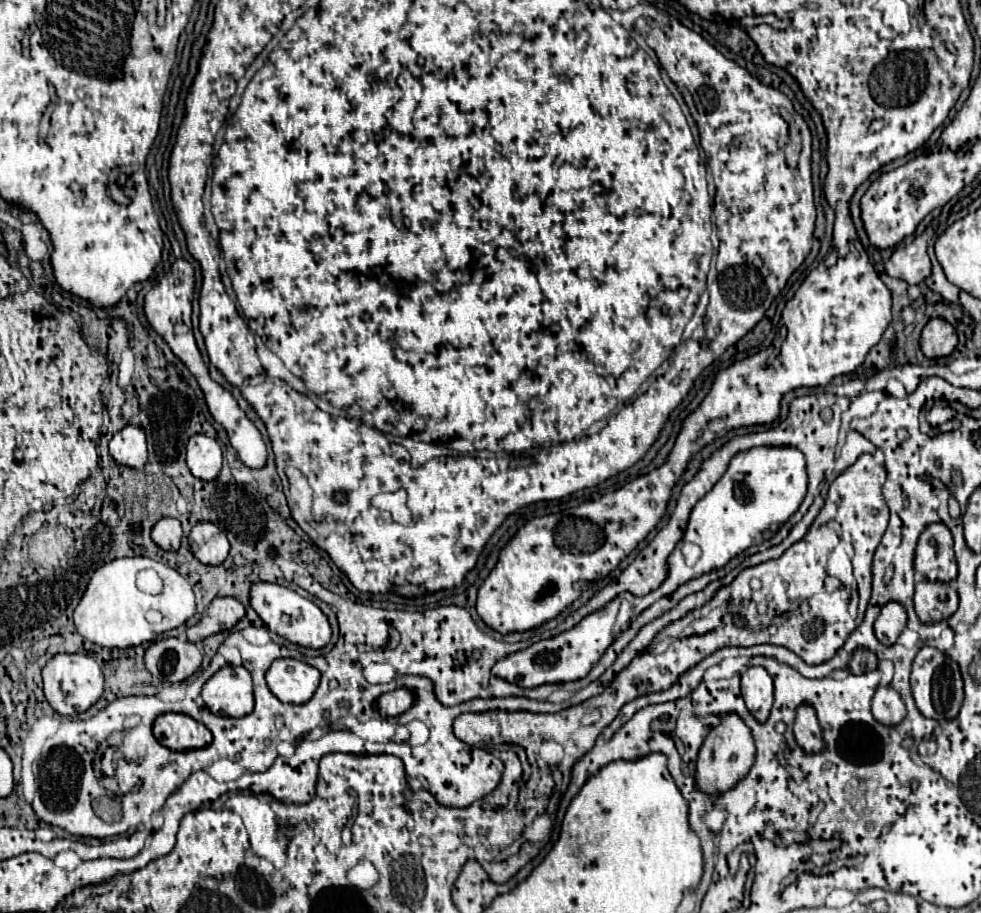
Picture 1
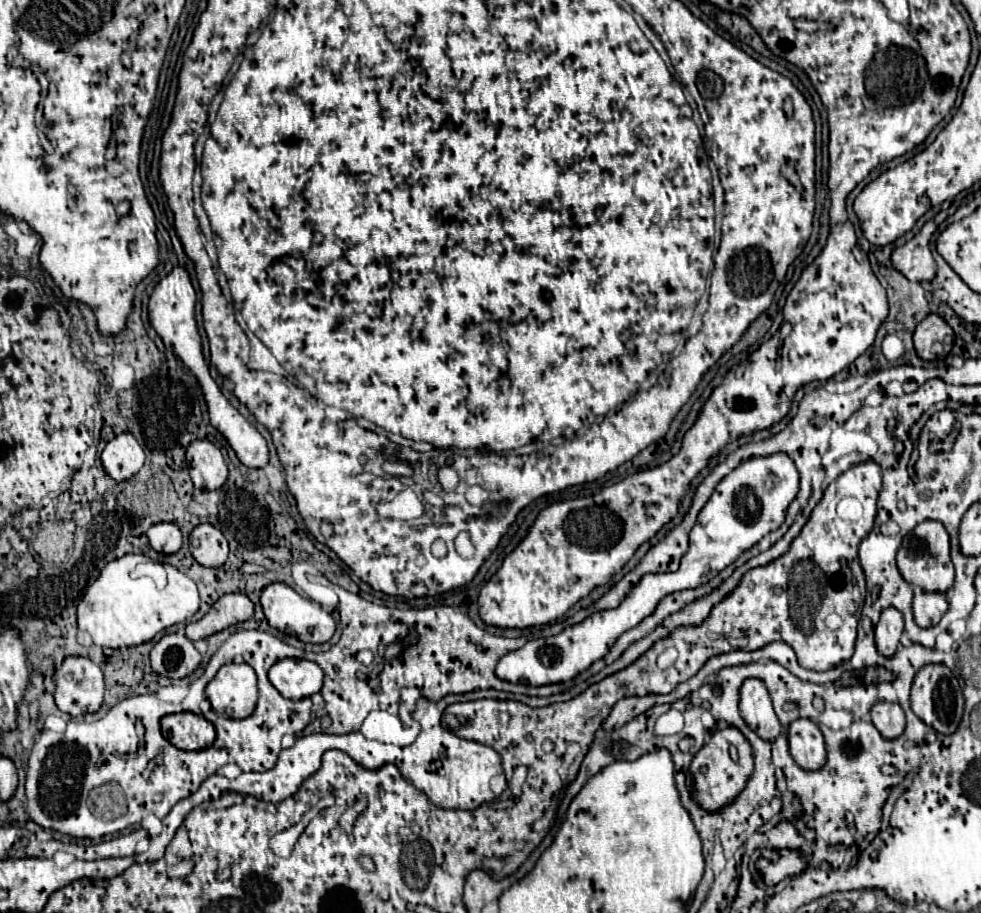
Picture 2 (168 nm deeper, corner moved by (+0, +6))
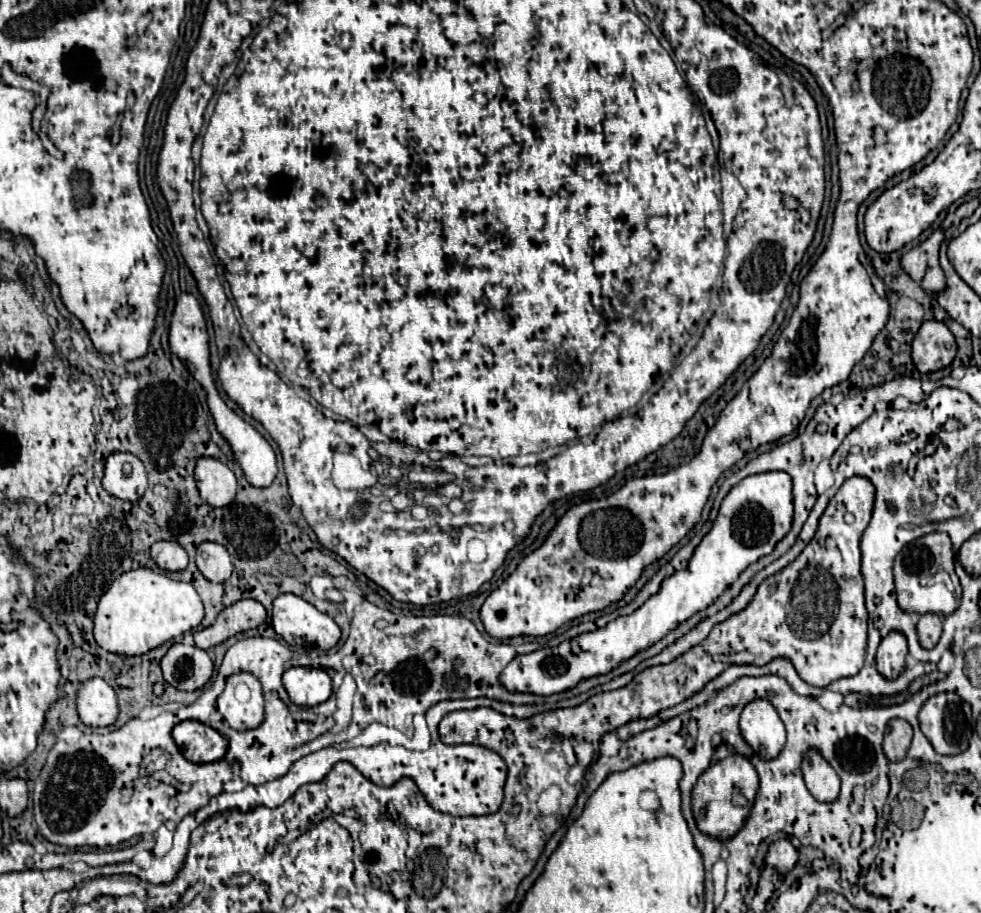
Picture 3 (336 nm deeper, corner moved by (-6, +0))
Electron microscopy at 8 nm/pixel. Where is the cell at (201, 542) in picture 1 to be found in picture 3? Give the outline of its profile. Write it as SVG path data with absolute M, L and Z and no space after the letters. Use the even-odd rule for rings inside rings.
M212 541L200 543L198 553L196 553L196 565L200 573L214 583L224 583L232 575L232 561L228 551Z

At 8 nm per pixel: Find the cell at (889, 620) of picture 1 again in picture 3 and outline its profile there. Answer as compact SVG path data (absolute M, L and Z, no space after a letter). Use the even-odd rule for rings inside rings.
M892 631L888 633L876 653L878 673L886 679L896 679L904 671L904 661L908 655L908 645L902 633Z

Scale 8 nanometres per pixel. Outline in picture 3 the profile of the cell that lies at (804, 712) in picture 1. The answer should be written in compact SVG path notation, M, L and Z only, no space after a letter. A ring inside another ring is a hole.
M808 751L802 763L802 773L808 791L820 803L832 803L840 793L840 779L836 771L828 765L828 761L818 751Z

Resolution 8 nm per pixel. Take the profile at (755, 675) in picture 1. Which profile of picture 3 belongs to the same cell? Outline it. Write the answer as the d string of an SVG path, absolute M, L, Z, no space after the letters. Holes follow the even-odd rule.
M766 699L750 701L744 707L740 715L740 733L760 759L774 759L786 743L784 723Z

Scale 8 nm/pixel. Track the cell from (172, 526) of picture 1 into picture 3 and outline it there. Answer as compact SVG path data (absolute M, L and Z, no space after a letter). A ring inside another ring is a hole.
M176 541L154 543L152 545L152 559L164 571L182 571L188 565L188 555Z

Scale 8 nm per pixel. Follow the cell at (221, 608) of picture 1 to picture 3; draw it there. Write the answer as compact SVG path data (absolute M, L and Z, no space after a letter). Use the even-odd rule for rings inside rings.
M240 599L234 605L226 607L214 621L214 625L196 631L194 641L200 649L216 647L218 643L224 643L236 633L256 629L266 621L266 609L256 599Z

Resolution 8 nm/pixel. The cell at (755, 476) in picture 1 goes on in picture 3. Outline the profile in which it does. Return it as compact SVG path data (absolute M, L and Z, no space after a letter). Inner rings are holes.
M768 471L748 475L724 497L712 529L696 547L688 567L664 579L660 591L640 609L632 615L610 621L598 631L582 633L576 641L564 641L558 647L538 649L512 659L512 663L508 663L500 673L500 683L508 691L552 695L576 687L582 679L610 673L638 651L652 647L652 643L660 641L668 631L676 629L694 613L708 609L748 565L772 553L776 543L790 531L792 511L792 479L788 473Z

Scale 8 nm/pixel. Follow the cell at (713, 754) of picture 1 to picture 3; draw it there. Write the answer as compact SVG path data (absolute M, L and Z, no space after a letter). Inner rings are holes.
M732 753L726 759L710 765L710 769L704 775L700 775L692 791L692 811L698 829L704 835L712 835L714 839L730 839L744 825L744 819L752 809L756 793L758 793L758 773L746 757Z

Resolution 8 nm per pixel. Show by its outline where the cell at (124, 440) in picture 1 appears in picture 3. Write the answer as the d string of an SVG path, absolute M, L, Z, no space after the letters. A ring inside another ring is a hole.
M112 453L106 459L102 487L116 499L138 501L148 487L142 461L132 453Z

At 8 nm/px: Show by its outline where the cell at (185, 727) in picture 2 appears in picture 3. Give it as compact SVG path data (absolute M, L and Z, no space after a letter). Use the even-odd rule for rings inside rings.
M182 721L172 731L180 753L192 763L220 761L228 751L228 741L200 721Z

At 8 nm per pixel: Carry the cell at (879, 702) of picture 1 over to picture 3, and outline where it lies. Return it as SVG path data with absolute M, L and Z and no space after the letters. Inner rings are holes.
M892 719L884 737L884 755L890 761L900 761L908 753L912 741L912 727L902 719Z

